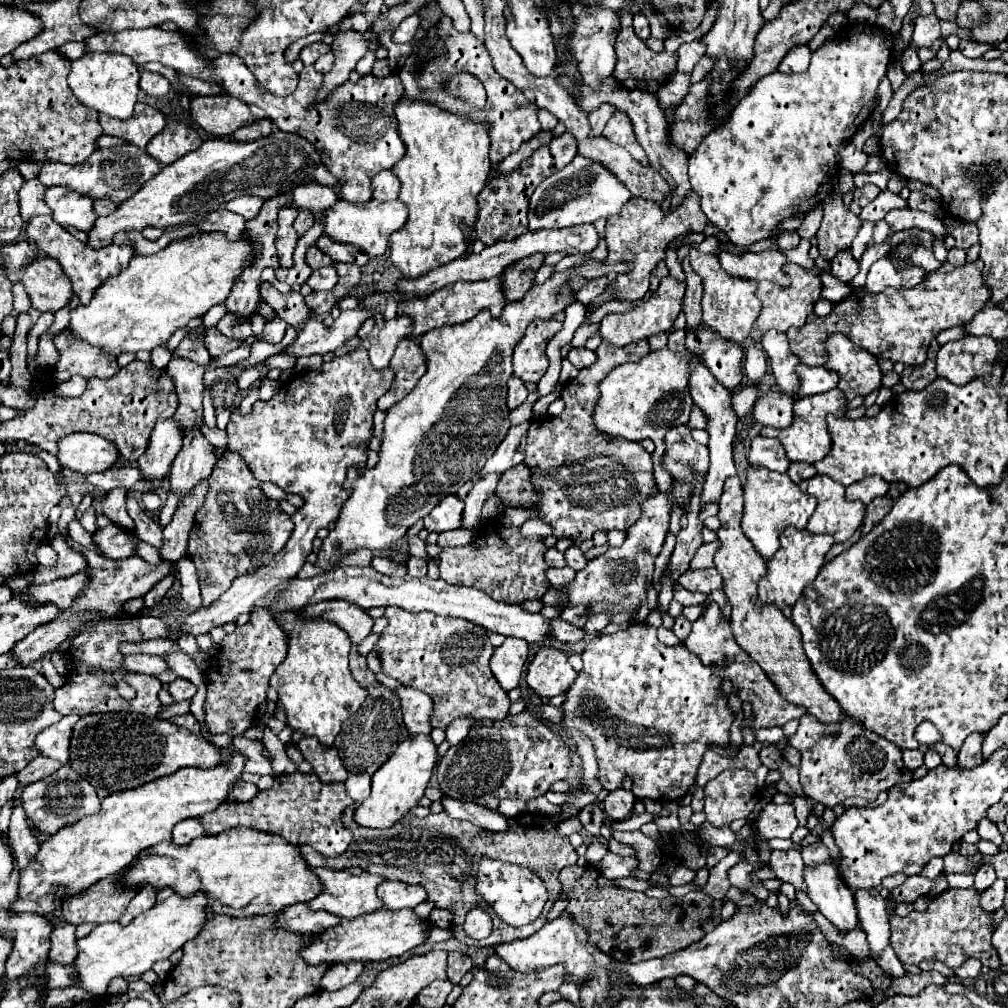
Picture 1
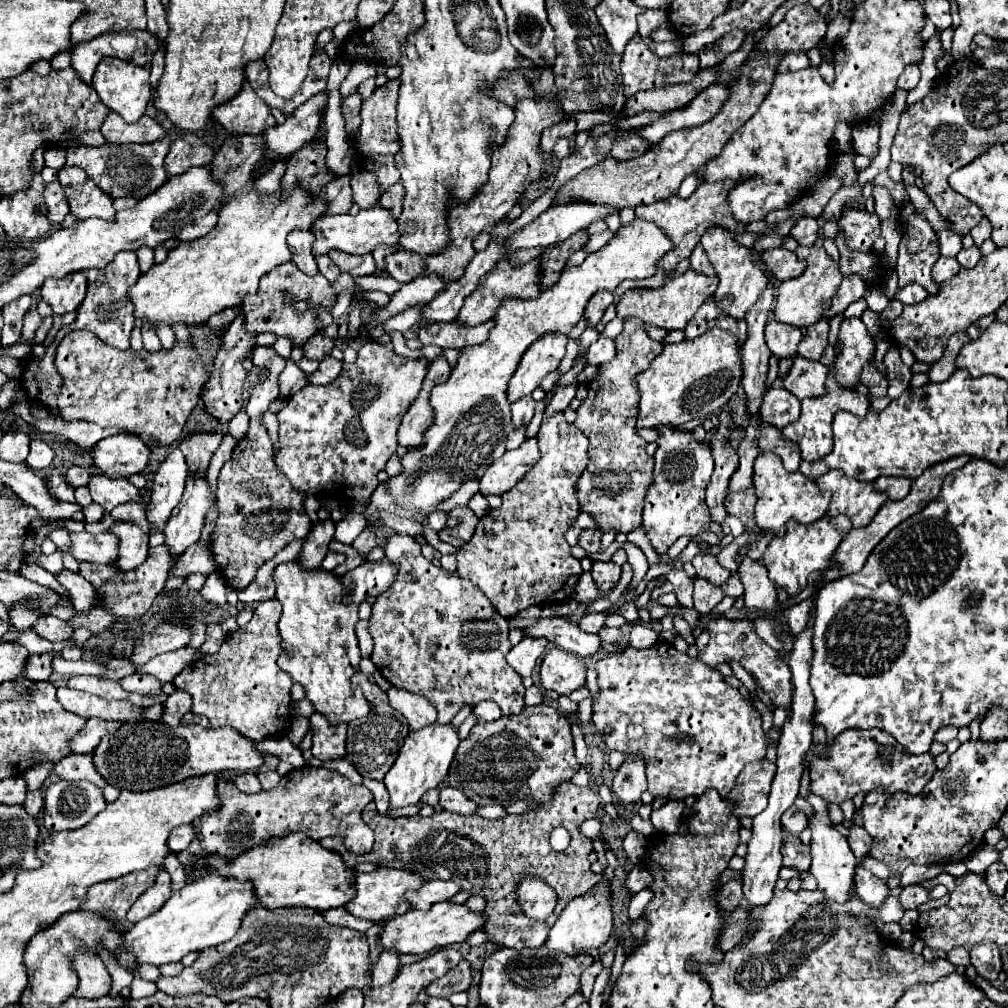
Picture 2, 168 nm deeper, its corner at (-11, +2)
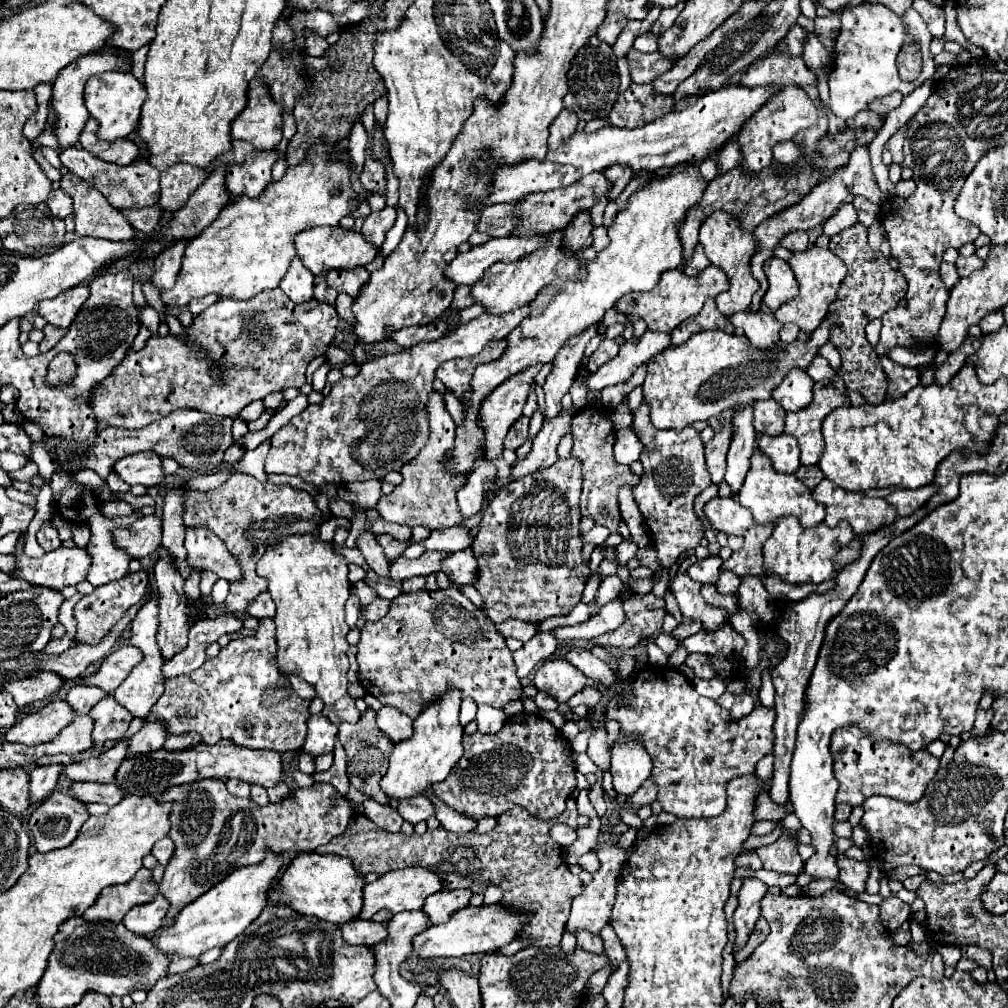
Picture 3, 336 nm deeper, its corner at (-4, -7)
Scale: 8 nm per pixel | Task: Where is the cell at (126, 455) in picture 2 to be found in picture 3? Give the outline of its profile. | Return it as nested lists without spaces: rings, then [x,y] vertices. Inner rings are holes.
[[[144,451],[136,455],[128,455],[114,465],[114,473],[124,479],[128,485],[144,485],[144,487],[160,487],[164,483],[162,457],[154,451]]]

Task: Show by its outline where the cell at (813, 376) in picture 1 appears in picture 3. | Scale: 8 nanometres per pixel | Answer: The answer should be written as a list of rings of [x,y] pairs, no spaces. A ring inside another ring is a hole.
[[[790,371],[772,391],[772,399],[784,411],[800,411],[812,401],[812,385],[814,381],[806,371]]]

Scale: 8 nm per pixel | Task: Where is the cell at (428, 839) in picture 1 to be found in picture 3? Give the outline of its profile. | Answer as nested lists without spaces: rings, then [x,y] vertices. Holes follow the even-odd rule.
[[[576,799],[566,801],[566,811],[556,819],[538,819],[528,813],[524,807],[512,807],[504,815],[498,817],[498,825],[486,833],[478,835],[470,833],[450,833],[442,827],[428,829],[424,835],[404,835],[388,833],[376,827],[368,817],[354,815],[348,829],[334,837],[330,843],[320,845],[318,853],[332,853],[352,859],[356,871],[360,873],[378,873],[384,875],[388,871],[404,869],[410,865],[430,867],[436,873],[444,875],[446,889],[470,889],[474,893],[486,891],[488,885],[496,885],[504,891],[502,905],[520,909],[524,907],[530,917],[528,927],[524,927],[522,939],[532,937],[534,945],[558,945],[570,915],[570,903],[580,893],[582,881],[578,875],[568,871],[568,865],[562,859],[562,847],[556,845],[548,831],[554,823],[568,823],[578,827],[578,811]]]

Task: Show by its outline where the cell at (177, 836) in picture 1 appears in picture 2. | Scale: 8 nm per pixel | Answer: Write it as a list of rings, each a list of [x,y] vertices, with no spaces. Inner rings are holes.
[[[183,824],[183,826],[177,826],[177,828],[171,832],[167,844],[169,844],[171,852],[183,852],[183,850],[187,850],[187,846],[189,846],[193,840],[195,840],[195,828],[193,828],[191,824]]]

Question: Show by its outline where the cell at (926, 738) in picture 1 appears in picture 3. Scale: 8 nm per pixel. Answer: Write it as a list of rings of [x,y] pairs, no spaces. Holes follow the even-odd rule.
[[[978,707],[976,711],[976,723],[974,723],[974,729],[972,729],[972,737],[982,737],[982,733],[988,729],[990,721],[992,721],[992,709],[990,711],[984,711]]]

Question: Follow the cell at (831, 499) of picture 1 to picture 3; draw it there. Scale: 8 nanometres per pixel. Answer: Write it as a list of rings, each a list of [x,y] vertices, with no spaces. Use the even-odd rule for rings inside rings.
[[[822,479],[820,485],[812,491],[816,501],[826,505],[826,523],[836,527],[840,521],[848,521],[856,535],[866,531],[882,529],[888,525],[888,507],[890,507],[890,523],[898,517],[896,507],[888,505],[886,499],[872,499],[860,493],[850,493],[836,483]]]

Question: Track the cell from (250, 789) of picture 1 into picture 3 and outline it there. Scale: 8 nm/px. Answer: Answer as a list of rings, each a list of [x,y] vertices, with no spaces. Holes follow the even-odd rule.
[[[228,779],[226,781],[226,787],[232,795],[236,797],[250,797],[250,785],[246,781],[240,781],[240,779]]]

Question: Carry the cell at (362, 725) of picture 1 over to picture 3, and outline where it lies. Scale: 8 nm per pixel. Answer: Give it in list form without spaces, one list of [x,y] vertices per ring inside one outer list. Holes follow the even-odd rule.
[[[368,709],[366,713],[362,713],[362,717],[360,717],[360,721],[356,725],[350,725],[350,729],[340,727],[338,729],[338,739],[344,745],[346,755],[348,755],[348,777],[350,777],[350,783],[358,791],[362,791],[364,795],[372,797],[374,801],[378,801],[382,805],[388,805],[390,799],[380,789],[378,783],[380,783],[380,779],[384,777],[384,773],[388,769],[388,757],[390,757],[390,751],[392,751],[394,743],[390,739],[386,739],[384,735],[380,735],[380,729],[376,727],[376,713]]]

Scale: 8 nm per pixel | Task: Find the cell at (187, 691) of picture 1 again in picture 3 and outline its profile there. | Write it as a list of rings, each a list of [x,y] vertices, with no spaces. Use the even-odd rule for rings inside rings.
[[[146,723],[130,741],[128,741],[128,751],[126,757],[134,755],[144,755],[150,751],[158,751],[166,741],[164,727],[160,723]]]

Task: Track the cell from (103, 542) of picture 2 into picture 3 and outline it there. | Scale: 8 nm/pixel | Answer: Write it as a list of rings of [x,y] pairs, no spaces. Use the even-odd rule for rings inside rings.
[[[22,535],[14,547],[14,557],[16,557],[16,565],[14,565],[14,577],[28,581],[32,587],[50,587],[54,591],[60,591],[68,585],[78,585],[80,581],[84,581],[88,567],[90,567],[90,559],[88,553],[72,547],[60,547],[56,551],[44,553],[38,559],[26,557],[24,545],[26,537]]]

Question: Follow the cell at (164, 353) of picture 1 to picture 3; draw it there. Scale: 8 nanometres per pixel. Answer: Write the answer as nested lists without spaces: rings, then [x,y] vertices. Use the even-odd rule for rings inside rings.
[[[146,305],[146,307],[142,307],[140,309],[140,323],[142,325],[146,325],[152,333],[156,333],[158,331],[158,323],[160,323],[160,315],[158,315],[158,311],[154,309],[154,307],[150,307],[150,305]]]

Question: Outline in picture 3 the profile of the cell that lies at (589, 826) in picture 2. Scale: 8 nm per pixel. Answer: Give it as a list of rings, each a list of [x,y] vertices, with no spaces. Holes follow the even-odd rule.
[[[554,823],[550,827],[550,837],[552,837],[552,841],[556,845],[568,847],[568,845],[572,845],[576,841],[576,831],[570,829],[566,823]]]

